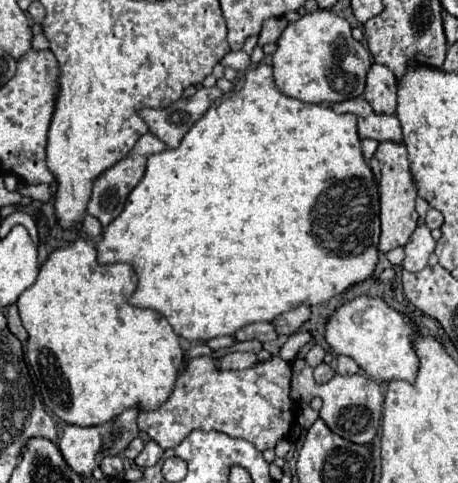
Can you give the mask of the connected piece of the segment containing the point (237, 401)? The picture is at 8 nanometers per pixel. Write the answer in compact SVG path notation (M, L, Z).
M211 356L191 358L187 360L187 370L177 378L175 390L169 396L169 400L161 404L157 410L141 412L137 418L137 424L139 424L139 430L147 432L149 438L155 440L163 450L175 448L193 430L205 430L205 432L219 430L229 436L243 438L263 452L263 450L275 448L277 442L287 438L293 428L297 404L291 400L289 392L291 392L291 364L281 360L279 356L271 356L265 362L257 362L247 370L217 370L215 360Z

